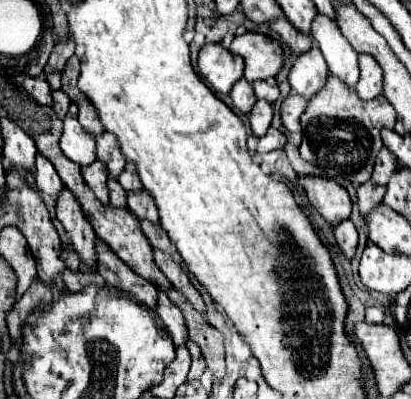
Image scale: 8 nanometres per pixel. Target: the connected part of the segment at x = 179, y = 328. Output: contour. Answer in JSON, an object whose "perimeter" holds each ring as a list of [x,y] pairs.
{"perimeter":[[[159,293],[155,313],[161,317],[163,325],[165,325],[167,331],[171,333],[173,343],[175,343],[175,345],[183,345],[183,341],[185,341],[185,337],[187,337],[185,319],[183,319],[181,311],[171,303],[171,299],[167,297],[167,293]]]}

